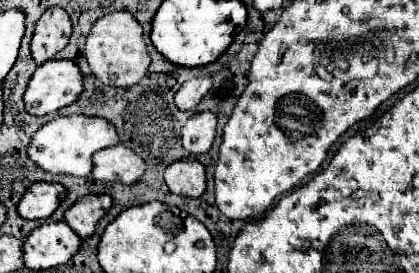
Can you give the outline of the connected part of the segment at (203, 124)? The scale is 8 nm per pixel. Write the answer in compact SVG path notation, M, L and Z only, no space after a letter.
M210 111L192 115L182 127L182 145L190 155L206 153L216 135L216 117Z

